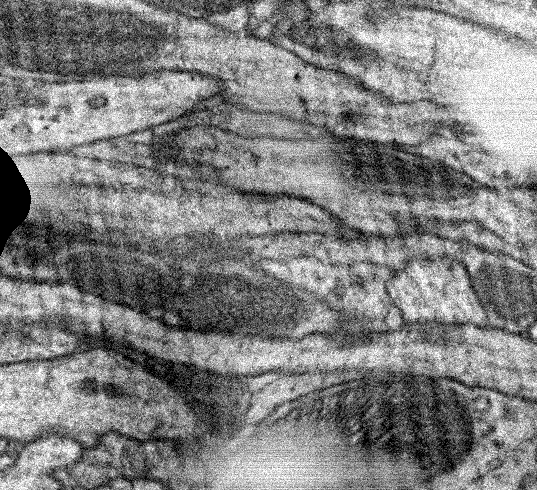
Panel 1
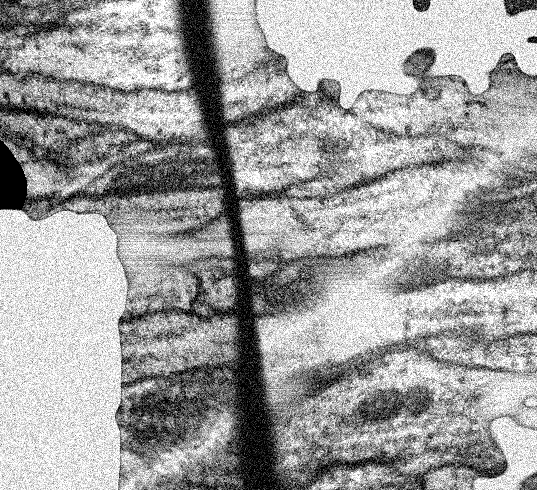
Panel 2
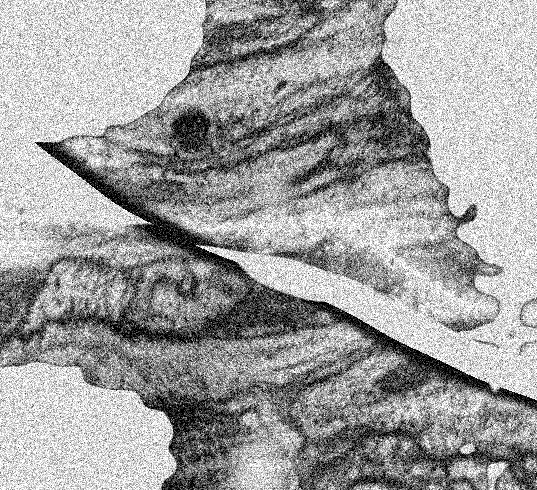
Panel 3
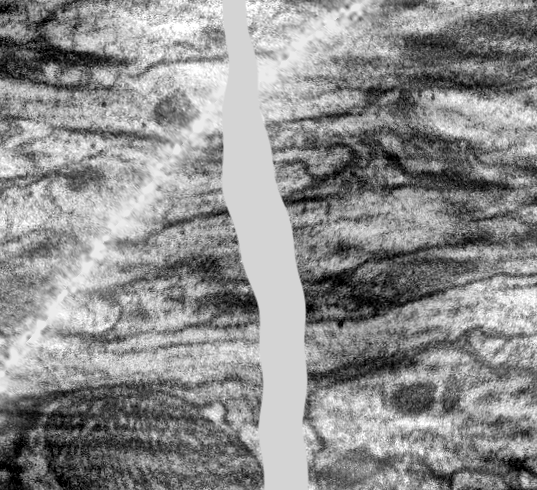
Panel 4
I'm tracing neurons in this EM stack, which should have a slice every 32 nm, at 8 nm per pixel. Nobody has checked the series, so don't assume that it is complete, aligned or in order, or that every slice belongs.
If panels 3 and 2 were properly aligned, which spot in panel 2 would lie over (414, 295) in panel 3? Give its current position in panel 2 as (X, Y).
(408, 305)

